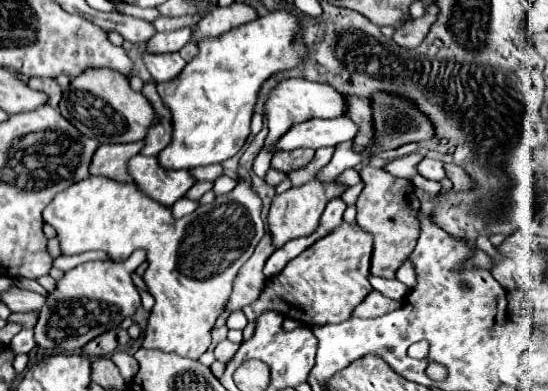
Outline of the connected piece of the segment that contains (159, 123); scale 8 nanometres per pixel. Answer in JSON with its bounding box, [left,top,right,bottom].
[142,84,172,156]

